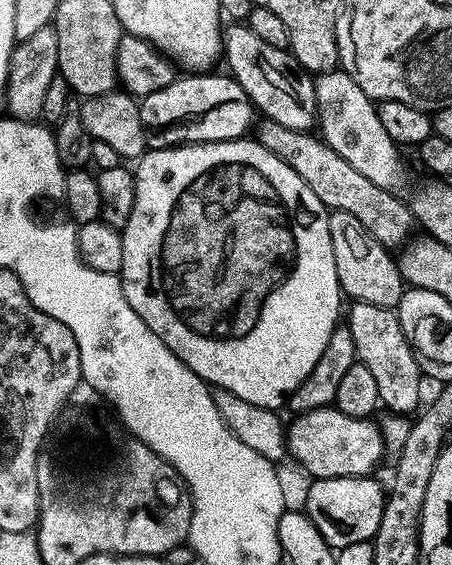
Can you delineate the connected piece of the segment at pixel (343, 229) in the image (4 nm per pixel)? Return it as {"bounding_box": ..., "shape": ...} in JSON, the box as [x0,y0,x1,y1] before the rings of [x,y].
{"bounding_box":[329,211,405,308],"shape":[[[331,211],[329,233],[333,241],[333,261],[337,261],[340,292],[356,303],[398,308],[405,284],[396,256],[388,248],[382,247],[373,233],[369,233],[369,229],[365,229],[365,225],[353,217],[353,213]]]}

